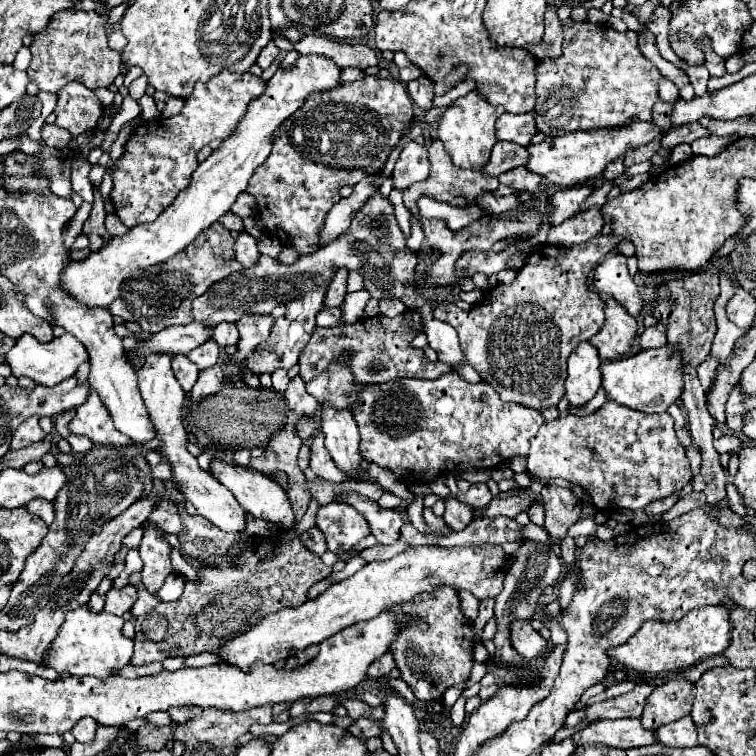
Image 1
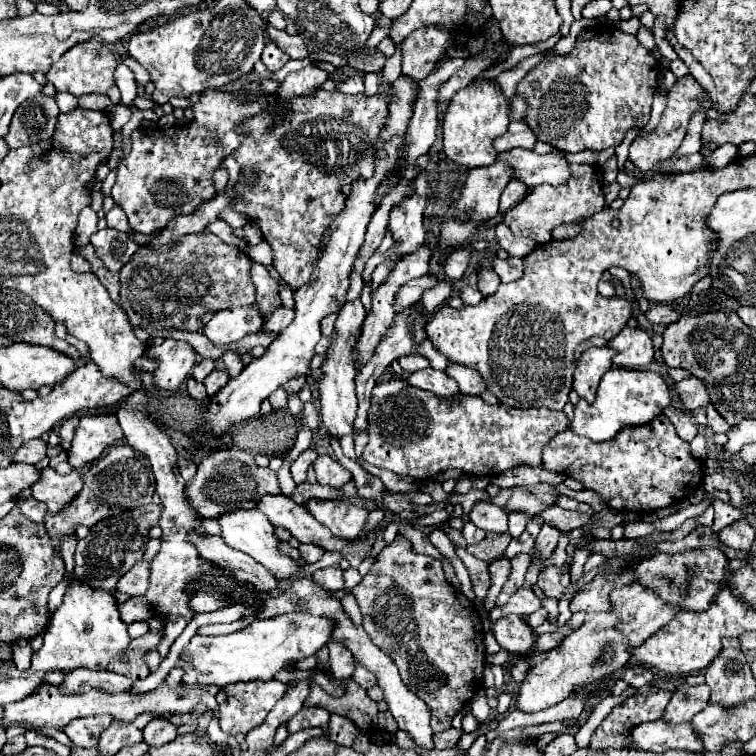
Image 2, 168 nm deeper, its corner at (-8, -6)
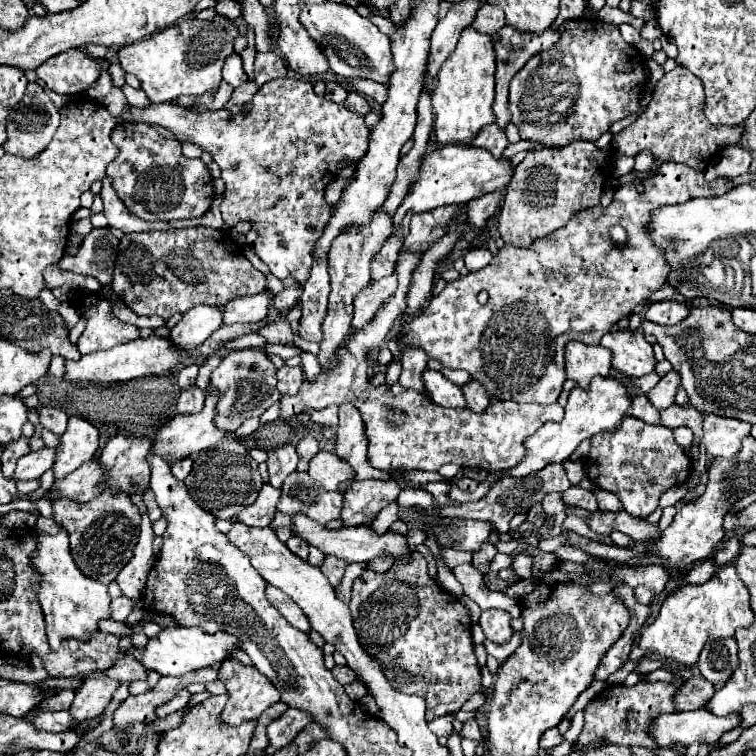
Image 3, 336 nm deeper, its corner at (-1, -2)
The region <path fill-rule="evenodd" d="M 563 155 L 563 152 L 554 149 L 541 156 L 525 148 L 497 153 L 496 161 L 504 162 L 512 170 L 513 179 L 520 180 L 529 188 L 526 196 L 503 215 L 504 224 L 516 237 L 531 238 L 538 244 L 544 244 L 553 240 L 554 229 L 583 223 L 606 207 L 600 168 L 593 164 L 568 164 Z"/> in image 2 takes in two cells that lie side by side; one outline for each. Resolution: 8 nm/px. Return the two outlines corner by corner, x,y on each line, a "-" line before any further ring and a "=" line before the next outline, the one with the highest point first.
514,148
507,152
497,153
496,161
502,161
512,170
513,179
520,180
527,188
531,189
542,184
551,186
564,185
571,178
569,164
563,157
564,153
553,150
551,153
541,156
532,149
=
569,164
571,178
564,185
539,185
527,191
516,206
504,213
504,224
516,237
531,238
538,244
553,240
552,231
568,224
583,223
606,207
603,184
600,182
600,168
593,164

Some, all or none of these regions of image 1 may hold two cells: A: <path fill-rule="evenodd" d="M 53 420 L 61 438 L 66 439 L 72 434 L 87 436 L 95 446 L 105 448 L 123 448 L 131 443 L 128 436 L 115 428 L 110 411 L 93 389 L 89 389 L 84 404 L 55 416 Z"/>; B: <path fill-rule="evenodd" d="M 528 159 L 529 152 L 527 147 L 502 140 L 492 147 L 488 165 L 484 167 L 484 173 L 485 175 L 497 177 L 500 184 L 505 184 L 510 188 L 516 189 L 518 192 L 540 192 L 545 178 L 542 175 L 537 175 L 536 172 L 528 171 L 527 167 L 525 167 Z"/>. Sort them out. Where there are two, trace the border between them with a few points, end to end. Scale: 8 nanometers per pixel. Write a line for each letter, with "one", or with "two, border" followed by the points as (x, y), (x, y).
A: two, border (75, 409), (75, 414), (68, 425), (68, 429), (72, 433)
B: two, border (524, 165), (506, 170), (497, 177)

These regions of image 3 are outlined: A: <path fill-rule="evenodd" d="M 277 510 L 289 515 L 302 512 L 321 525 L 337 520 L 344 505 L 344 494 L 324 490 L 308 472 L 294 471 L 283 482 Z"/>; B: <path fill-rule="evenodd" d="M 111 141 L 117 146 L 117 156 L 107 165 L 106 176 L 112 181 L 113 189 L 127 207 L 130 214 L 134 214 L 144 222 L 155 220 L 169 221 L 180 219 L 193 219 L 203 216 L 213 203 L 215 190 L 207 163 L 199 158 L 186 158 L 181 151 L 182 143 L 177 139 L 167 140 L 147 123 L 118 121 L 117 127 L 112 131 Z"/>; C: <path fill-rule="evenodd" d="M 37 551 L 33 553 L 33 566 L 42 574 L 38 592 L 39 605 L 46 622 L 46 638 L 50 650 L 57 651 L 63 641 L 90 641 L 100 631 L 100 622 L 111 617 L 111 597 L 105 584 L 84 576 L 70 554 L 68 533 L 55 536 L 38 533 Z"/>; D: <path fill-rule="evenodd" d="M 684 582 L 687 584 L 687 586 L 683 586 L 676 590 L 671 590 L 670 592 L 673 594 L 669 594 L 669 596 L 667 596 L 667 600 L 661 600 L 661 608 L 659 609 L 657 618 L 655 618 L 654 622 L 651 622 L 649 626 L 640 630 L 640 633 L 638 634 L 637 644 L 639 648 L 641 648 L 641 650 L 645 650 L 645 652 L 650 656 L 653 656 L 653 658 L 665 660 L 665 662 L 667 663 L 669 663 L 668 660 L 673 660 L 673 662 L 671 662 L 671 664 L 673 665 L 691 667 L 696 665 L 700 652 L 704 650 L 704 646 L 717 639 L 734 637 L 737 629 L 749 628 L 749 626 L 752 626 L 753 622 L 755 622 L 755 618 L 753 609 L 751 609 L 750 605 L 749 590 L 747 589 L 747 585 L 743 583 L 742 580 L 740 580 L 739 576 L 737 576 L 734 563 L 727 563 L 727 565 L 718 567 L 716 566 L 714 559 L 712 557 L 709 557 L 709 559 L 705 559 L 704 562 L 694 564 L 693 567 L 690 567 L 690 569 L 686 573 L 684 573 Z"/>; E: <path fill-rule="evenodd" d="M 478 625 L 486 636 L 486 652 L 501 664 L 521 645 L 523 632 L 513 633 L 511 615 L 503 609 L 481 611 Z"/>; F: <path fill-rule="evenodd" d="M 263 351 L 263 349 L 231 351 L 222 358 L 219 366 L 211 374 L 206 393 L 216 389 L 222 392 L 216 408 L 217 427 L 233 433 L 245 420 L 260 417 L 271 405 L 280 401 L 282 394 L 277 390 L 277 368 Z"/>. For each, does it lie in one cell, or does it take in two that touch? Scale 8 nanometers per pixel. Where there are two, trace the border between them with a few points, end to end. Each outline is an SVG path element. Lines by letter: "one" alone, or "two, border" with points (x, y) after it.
A: one
B: one
C: one
D: two, border (718, 567), (703, 583), (689, 583), (687, 585)
E: two, border (513, 633), (504, 643), (499, 644), (486, 639)
F: one

